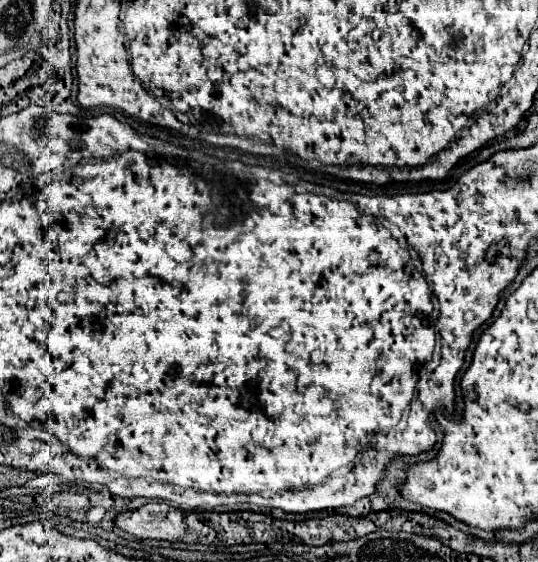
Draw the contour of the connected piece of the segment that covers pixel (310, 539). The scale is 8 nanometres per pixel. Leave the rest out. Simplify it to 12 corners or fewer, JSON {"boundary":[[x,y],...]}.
{"boundary":[[326,515],[296,523],[308,545],[352,541],[382,527],[380,517]]}

